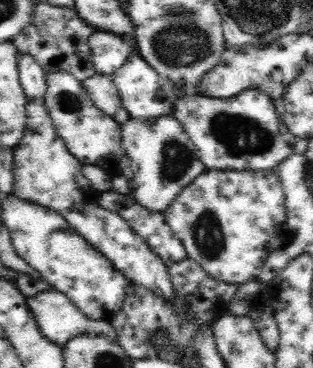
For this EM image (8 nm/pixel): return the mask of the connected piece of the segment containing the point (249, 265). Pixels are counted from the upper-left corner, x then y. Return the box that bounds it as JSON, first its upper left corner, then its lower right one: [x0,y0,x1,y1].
[163,170,292,284]

